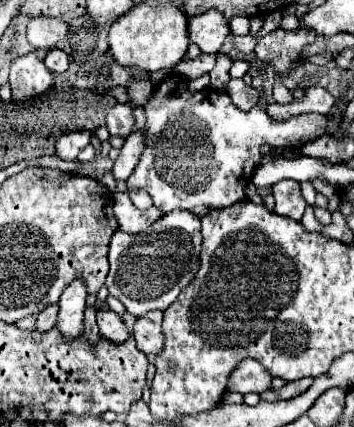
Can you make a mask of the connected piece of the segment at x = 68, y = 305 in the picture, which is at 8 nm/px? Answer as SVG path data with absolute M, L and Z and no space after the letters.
M82 281L70 283L60 297L60 311L56 329L68 341L76 339L84 331L84 309L86 309L86 285Z

